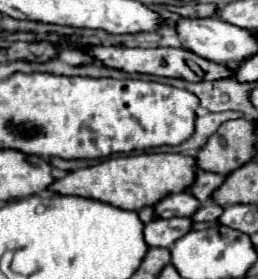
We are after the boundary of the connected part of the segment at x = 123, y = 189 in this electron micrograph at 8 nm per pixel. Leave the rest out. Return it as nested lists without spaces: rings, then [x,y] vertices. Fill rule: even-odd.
[[[141,153],[103,159],[97,165],[83,167],[55,179],[47,189],[57,195],[77,195],[85,199],[97,199],[119,209],[139,211],[141,207],[153,207],[161,197],[169,193],[181,193],[189,187],[195,173],[195,159],[175,153]]]

